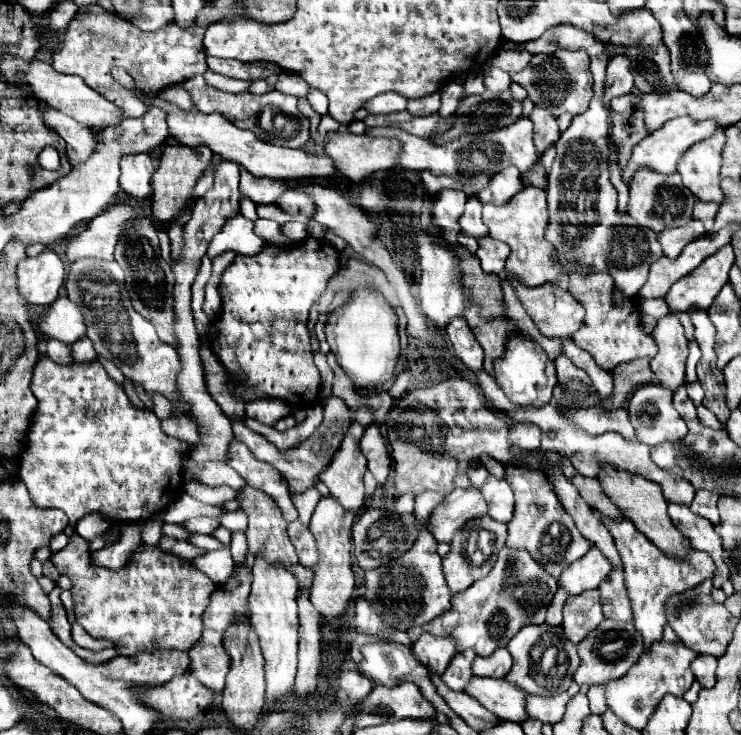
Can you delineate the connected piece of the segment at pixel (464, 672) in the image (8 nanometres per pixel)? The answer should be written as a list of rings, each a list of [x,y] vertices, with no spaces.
[[[466,650],[466,652],[456,654],[456,656],[450,660],[446,672],[440,676],[440,680],[442,680],[448,688],[452,688],[452,690],[464,690],[464,686],[466,686],[468,680],[472,678],[470,664],[472,664],[474,658],[476,658],[476,654],[474,654],[472,650]]]

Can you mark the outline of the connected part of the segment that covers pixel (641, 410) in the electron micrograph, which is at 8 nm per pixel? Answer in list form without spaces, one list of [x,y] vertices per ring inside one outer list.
[[[656,384],[640,386],[632,394],[628,414],[638,442],[648,446],[656,446],[666,440],[676,442],[688,432],[686,422],[672,406],[672,392]]]

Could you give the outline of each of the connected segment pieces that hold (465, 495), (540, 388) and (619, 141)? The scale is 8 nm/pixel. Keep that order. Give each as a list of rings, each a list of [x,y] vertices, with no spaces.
[[[478,488],[454,490],[444,498],[440,506],[434,508],[426,522],[426,530],[438,542],[450,542],[458,528],[462,528],[470,518],[476,518],[480,514],[486,514],[486,508]]]
[[[510,336],[508,352],[504,352],[502,360],[496,360],[494,378],[516,406],[548,404],[552,400],[552,386],[554,386],[556,378],[552,380],[546,376],[546,364],[548,364],[548,356],[536,340],[532,340],[528,336]]]
[[[628,94],[612,100],[612,140],[620,150],[620,166],[624,168],[628,156],[650,130],[644,124],[644,112],[640,108],[640,94]]]

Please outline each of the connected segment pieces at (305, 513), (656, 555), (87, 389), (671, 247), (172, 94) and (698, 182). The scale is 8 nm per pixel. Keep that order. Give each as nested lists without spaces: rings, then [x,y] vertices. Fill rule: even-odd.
[[[310,488],[310,490],[304,492],[304,494],[292,496],[292,502],[294,502],[294,506],[298,508],[298,514],[300,514],[300,522],[302,522],[304,526],[310,524],[312,512],[314,512],[316,504],[320,502],[320,498],[322,498],[322,496],[320,496],[320,492],[318,492],[316,488]]]
[[[600,516],[604,526],[612,532],[616,548],[620,552],[622,564],[624,564],[624,574],[626,574],[626,588],[628,596],[632,602],[634,610],[634,626],[644,638],[644,650],[648,650],[656,640],[662,638],[664,626],[666,626],[666,616],[664,616],[664,600],[672,594],[680,594],[688,588],[694,588],[702,580],[708,580],[714,576],[714,560],[706,552],[688,552],[684,560],[672,558],[670,554],[660,552],[642,532],[636,530],[636,526],[628,518],[620,520],[604,520]]]
[[[40,356],[30,388],[38,400],[38,406],[32,418],[30,432],[26,436],[20,478],[26,484],[30,500],[36,506],[60,508],[62,512],[66,512],[72,526],[76,526],[78,520],[92,512],[98,512],[108,522],[122,524],[142,522],[154,516],[156,512],[166,510],[178,498],[182,488],[182,460],[184,454],[190,452],[190,446],[182,440],[156,442],[156,438],[150,436],[146,410],[136,408],[128,400],[124,388],[106,374],[100,362],[62,366],[50,360],[48,356]]]
[[[692,220],[690,224],[686,226],[680,226],[680,228],[670,228],[670,230],[664,230],[658,234],[658,240],[662,244],[662,250],[664,250],[664,256],[668,258],[678,258],[684,250],[686,244],[690,244],[692,240],[704,236],[706,230],[704,230],[704,224],[700,220]]]
[[[180,86],[164,88],[164,92],[162,92],[160,96],[164,96],[164,100],[172,100],[174,104],[180,104],[180,108],[190,108],[190,106],[194,106],[192,100],[188,100],[188,92],[184,92],[184,88],[180,88]]]
[[[716,128],[712,138],[702,140],[688,148],[678,162],[678,174],[682,176],[684,186],[704,202],[724,200],[720,190],[720,162],[722,162],[722,146],[724,146],[724,130]]]

